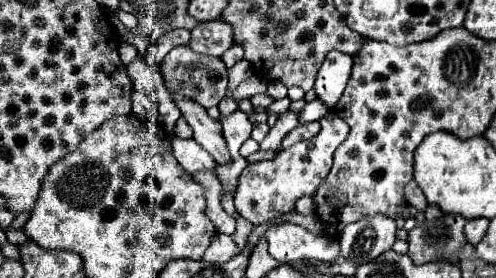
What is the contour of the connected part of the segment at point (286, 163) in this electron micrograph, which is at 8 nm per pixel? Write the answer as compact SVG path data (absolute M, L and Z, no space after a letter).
M333 112L323 116L321 132L311 140L301 140L291 148L277 152L273 160L263 160L249 164L243 174L239 176L239 188L235 194L235 208L237 212L253 224L263 224L287 214L295 208L295 202L301 196L313 194L313 188L325 180L333 166L333 152L337 146L347 138L349 126Z

